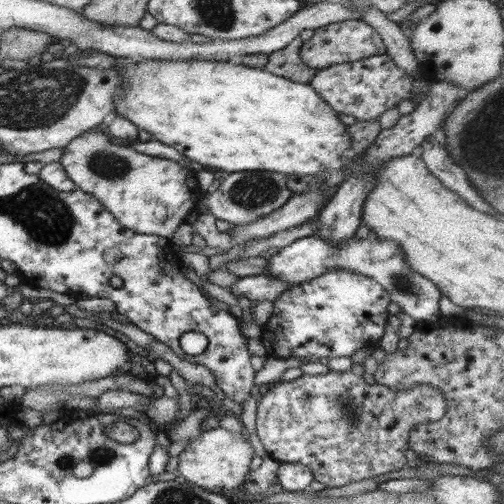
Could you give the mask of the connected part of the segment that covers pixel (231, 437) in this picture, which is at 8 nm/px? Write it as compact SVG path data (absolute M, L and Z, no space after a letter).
M220 426L200 433L198 438L190 441L190 444L186 446L182 454L178 455L178 458L178 474L184 476L186 482L215 493L226 492L226 490L230 492L232 488L240 488L245 481L246 474L250 471L250 462L254 458L254 448L250 444L250 440L246 440L240 433L224 430Z

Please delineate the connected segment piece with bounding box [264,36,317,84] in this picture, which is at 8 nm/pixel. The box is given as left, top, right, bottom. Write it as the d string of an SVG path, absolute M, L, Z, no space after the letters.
M294 38L288 46L267 56L264 70L271 74L289 79L291 82L309 84L317 70L306 65L299 54L303 44L302 38Z

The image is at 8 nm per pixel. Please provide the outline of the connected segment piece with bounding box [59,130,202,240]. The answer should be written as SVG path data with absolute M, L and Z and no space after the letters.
M90 130L73 138L64 148L59 163L77 189L94 195L106 207L114 218L130 230L140 234L156 234L170 239L172 234L186 223L186 216L192 210L198 210L198 200L202 194L197 174L192 169L166 158L156 158L136 151L103 131Z

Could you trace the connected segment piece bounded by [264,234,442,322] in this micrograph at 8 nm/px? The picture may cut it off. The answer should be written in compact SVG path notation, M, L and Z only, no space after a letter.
M371 234L364 239L357 239L354 236L338 245L316 235L300 238L272 255L264 273L268 273L274 279L282 279L286 283L305 283L330 272L332 268L342 268L376 280L388 292L390 300L398 304L401 310L408 316L412 316L416 322L439 317L438 301L442 298L442 291L430 279L412 270L412 267L406 263L406 255L402 253L396 241L380 238L376 234Z

